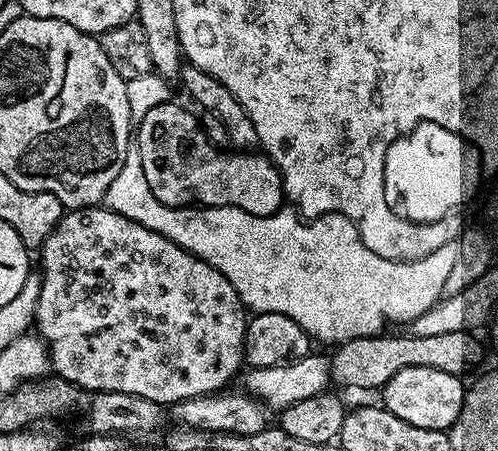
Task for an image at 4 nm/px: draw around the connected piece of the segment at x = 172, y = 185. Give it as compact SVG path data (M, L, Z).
M172 100L147 112L137 125L145 180L166 206L232 206L253 216L275 214L285 202L279 169L262 152L224 152L208 140L198 117Z

